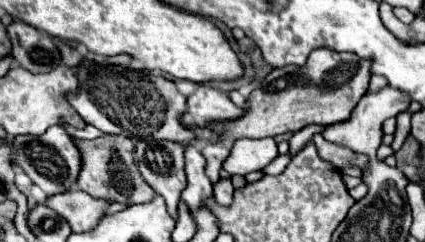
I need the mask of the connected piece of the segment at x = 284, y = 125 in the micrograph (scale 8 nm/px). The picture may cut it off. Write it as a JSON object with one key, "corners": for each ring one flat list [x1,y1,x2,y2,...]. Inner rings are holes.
{"corners":[[316,48,306,66,294,68,276,68,266,80,250,94,248,110,240,120,218,122,212,128,220,132,220,142,206,142,198,138,198,146,202,156,206,158,206,174,216,184,220,180,220,166,228,158,232,142,238,138,266,138,278,136,284,132,298,132,308,124,330,126,338,122,346,122,358,104,358,100,366,94,370,82,370,60,360,60,350,52,334,52,330,48]]}

